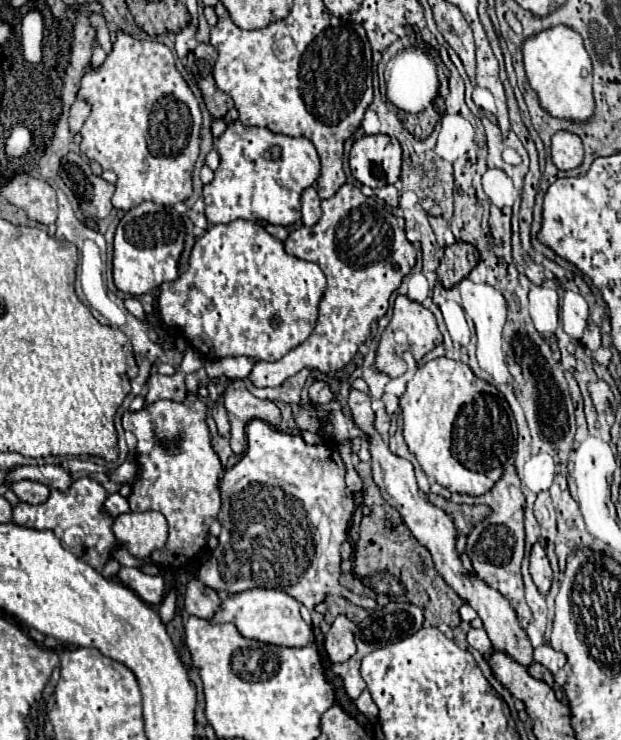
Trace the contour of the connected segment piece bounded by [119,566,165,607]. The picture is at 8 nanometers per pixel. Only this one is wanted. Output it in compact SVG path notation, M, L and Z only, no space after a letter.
M121 566L119 570L119 578L121 582L131 588L143 602L148 605L157 607L161 604L164 594L165 580L163 576L153 576L153 574L145 574L139 568L125 568Z

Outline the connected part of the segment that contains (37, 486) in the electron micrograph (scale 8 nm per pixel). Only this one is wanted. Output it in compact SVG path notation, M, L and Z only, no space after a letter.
M33 480L13 482L11 490L17 494L17 498L21 502L27 502L27 504L41 504L49 498L49 488L41 482L33 482Z

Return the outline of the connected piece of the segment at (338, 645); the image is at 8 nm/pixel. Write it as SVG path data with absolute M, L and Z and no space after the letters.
M337 616L325 636L325 650L331 662L347 662L355 654L357 626L347 616Z

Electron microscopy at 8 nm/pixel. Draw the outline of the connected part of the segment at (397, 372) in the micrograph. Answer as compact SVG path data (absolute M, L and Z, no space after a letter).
M397 296L395 298L395 306L393 306L393 318L387 324L387 328L381 334L379 346L377 346L377 354L375 354L375 370L389 374L391 378L399 378L407 372L407 362L403 360L405 352L411 352L413 358L419 362L427 352L431 352L437 344L443 344L443 336L437 328L435 316L431 314L431 310L423 308L421 304L409 300L407 296Z

